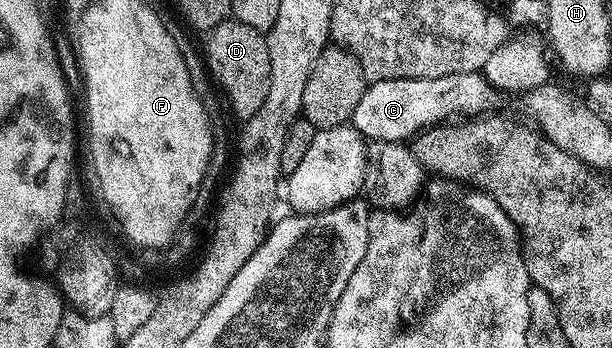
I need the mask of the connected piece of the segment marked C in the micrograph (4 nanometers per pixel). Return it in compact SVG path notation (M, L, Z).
M481 72L377 81L370 83L362 94L350 125L356 126L359 134L370 141L405 142L445 121L490 113L499 97L500 91Z

